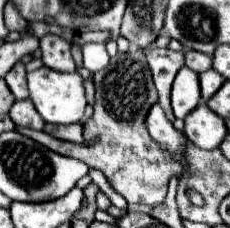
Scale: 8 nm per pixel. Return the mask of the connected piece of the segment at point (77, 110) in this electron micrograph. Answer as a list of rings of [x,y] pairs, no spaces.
[[[41,67],[39,71],[33,71],[27,75],[29,81],[29,93],[35,109],[39,115],[53,125],[71,125],[79,123],[81,117],[85,115],[87,99],[85,99],[85,87],[83,87],[83,77],[75,73],[59,73],[47,67]]]

